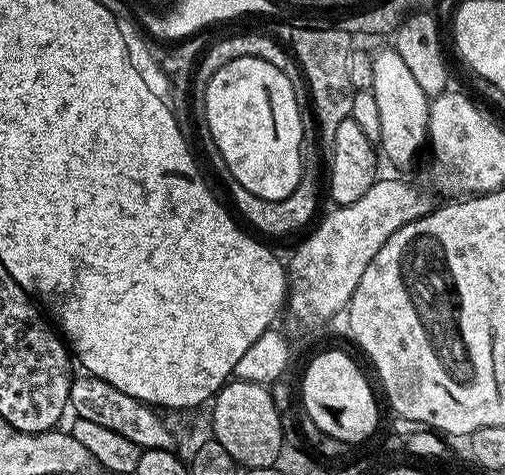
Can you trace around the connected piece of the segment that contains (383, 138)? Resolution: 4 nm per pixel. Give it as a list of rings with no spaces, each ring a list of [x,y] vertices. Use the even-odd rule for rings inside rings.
[[[386,46],[372,56],[372,91],[376,98],[376,106],[380,110],[380,152],[398,168],[406,168],[418,156],[418,151],[425,149],[428,144],[430,131],[431,97],[420,90],[416,77],[408,71],[404,58],[392,47]]]

